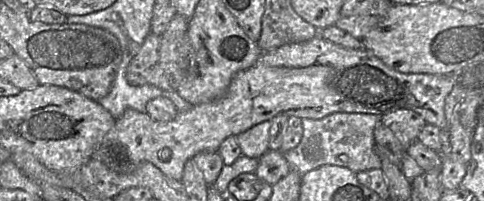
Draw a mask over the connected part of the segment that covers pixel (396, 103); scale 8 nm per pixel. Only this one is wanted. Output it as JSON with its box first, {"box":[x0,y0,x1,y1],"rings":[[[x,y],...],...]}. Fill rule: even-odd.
{"box":[91,36,453,181],"rings":[[[317,36],[305,42],[285,44],[263,51],[254,65],[234,75],[221,97],[210,102],[191,105],[180,111],[173,120],[159,121],[147,112],[125,110],[122,116],[116,119],[115,125],[91,158],[117,171],[124,171],[142,162],[150,162],[165,175],[180,181],[186,162],[193,156],[203,151],[217,151],[229,136],[240,134],[278,115],[318,119],[335,112],[381,115],[393,109],[408,108],[422,116],[427,124],[446,129],[445,101],[453,85],[452,75],[402,73],[389,67],[364,48],[346,48]]]}

